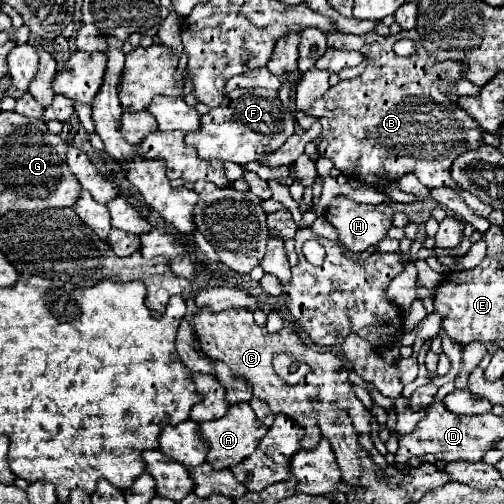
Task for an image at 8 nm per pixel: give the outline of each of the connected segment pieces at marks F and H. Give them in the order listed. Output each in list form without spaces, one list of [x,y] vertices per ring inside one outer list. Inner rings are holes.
[[[234,89],[234,95],[226,97],[216,109],[210,109],[206,115],[200,117],[200,129],[186,133],[184,143],[196,147],[198,155],[202,159],[220,159],[220,161],[232,161],[232,163],[248,163],[256,161],[264,153],[272,153],[284,145],[284,141],[294,133],[294,117],[292,111],[282,107],[278,103],[276,91],[270,89]]]
[[[344,195],[332,199],[326,209],[326,219],[336,227],[338,241],[350,251],[366,251],[384,239],[392,225],[392,207],[388,203],[366,205]]]

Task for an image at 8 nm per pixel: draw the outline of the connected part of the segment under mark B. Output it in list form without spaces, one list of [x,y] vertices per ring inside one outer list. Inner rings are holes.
[[[374,35],[374,41],[370,45],[370,51],[362,53],[368,57],[366,71],[350,81],[342,81],[336,87],[328,89],[328,95],[318,99],[312,107],[306,109],[306,115],[314,117],[326,117],[332,131],[328,137],[324,137],[318,145],[318,153],[322,157],[328,157],[334,167],[346,175],[350,181],[364,183],[368,187],[386,187],[394,183],[404,173],[414,173],[420,183],[426,187],[456,187],[456,183],[450,177],[450,165],[452,161],[468,151],[482,145],[482,129],[478,123],[464,111],[458,109],[456,99],[462,95],[478,95],[480,87],[472,85],[466,77],[466,63],[460,61],[442,61],[440,69],[432,55],[428,55],[426,49],[418,49],[416,53],[408,57],[398,57],[394,53],[394,43],[398,39],[394,35],[382,37]],[[326,99],[336,101],[336,109],[328,109],[324,105]]]

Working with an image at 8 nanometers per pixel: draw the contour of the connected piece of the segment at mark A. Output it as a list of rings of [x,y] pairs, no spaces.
[[[248,403],[230,405],[224,417],[198,423],[198,429],[200,429],[204,443],[208,445],[206,461],[212,463],[212,467],[216,467],[216,469],[228,469],[228,467],[240,463],[242,459],[250,457],[256,449],[256,441],[266,435],[266,427],[256,419],[256,415]]]

